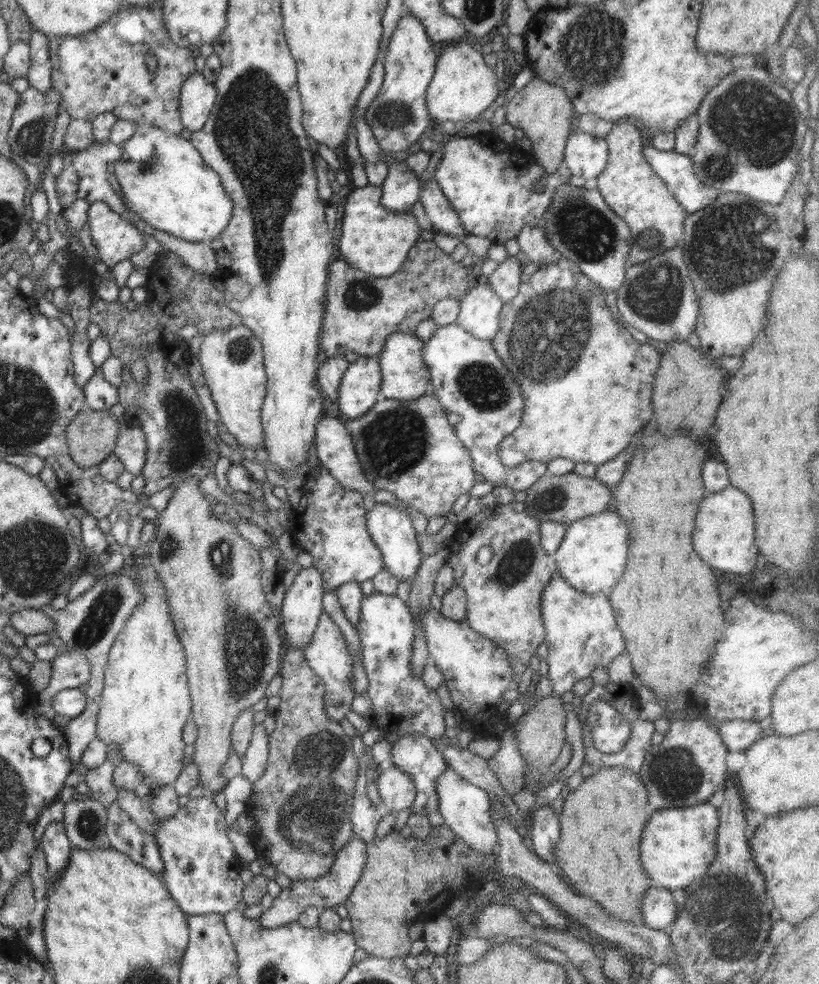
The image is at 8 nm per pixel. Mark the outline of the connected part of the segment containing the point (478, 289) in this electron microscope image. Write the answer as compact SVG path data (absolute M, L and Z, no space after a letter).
M477 281L460 300L457 324L475 338L491 342L500 332L502 306L504 302L491 287Z

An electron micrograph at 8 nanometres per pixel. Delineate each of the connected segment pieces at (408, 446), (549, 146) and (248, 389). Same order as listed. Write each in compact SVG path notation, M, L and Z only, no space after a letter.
M426 393L411 401L378 398L367 413L355 419L343 418L345 427L352 434L356 455L365 476L378 489L391 491L398 500L411 506L429 519L450 511L461 494L466 494L480 476L474 470L468 449L458 439L455 427L446 419L447 412L433 393Z
M535 76L504 108L506 109L505 122L515 128L522 128L526 138L532 142L531 152L536 157L536 162L548 175L556 173L563 161L568 136L576 127L578 119L574 105L570 103L565 90L561 86L550 84Z
M243 325L216 330L202 339L198 360L221 422L239 445L265 451L266 436L260 422L260 411L268 386L268 377L266 377L266 367L263 363L264 350L260 340Z

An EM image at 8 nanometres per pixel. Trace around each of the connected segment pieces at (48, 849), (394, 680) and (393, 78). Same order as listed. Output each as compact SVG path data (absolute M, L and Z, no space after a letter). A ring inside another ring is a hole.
M63 822L48 824L39 842L48 862L47 871L52 882L54 879L59 879L72 856L71 842L66 835Z
M373 593L365 595L360 607L360 620L354 624L361 642L361 662L369 687L366 695L371 700L372 723L376 728L383 730L386 734L422 735L430 738L441 738L446 735L446 725L444 722L444 708L440 703L440 697L432 692L417 677L412 670L411 658L413 655L413 644L415 639L415 624L409 608L408 602L405 603L398 595Z
M404 14L398 21L390 37L387 49L380 53L385 75L377 95L370 102L365 121L384 151L400 152L419 142L422 134L427 134L432 126L425 94L432 80L439 47L426 34L424 25L411 14Z

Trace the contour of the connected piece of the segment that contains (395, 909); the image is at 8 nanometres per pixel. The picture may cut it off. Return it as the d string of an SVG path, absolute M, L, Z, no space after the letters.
M446 825L432 826L426 841L415 836L402 836L394 830L383 837L376 835L367 842L366 853L366 866L345 906L357 948L378 958L408 955L411 951L410 927L418 916L430 912L428 906L434 900L444 902L444 898L448 900L450 896L451 905L443 915L455 919L487 882L483 874L499 870L497 856L476 854Z

